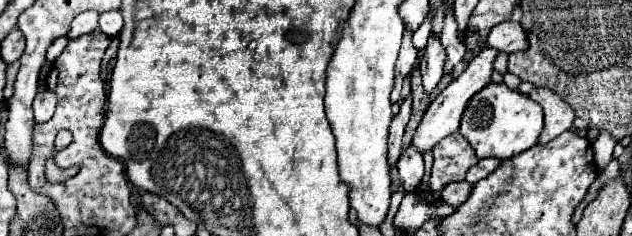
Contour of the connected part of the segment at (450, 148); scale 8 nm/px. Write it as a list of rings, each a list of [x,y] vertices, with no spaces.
[[[453,133],[441,139],[433,147],[433,171],[431,171],[431,193],[435,199],[441,199],[441,191],[447,183],[465,181],[465,173],[477,165],[477,155],[469,141],[461,133]]]

